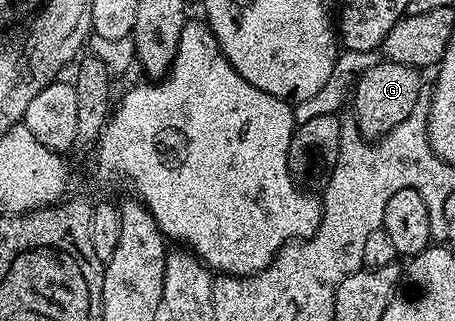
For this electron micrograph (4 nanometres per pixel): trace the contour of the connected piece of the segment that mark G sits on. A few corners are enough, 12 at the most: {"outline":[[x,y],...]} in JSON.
{"outline":[[376,62],[353,84],[359,134],[378,141],[413,113],[420,72]]}

